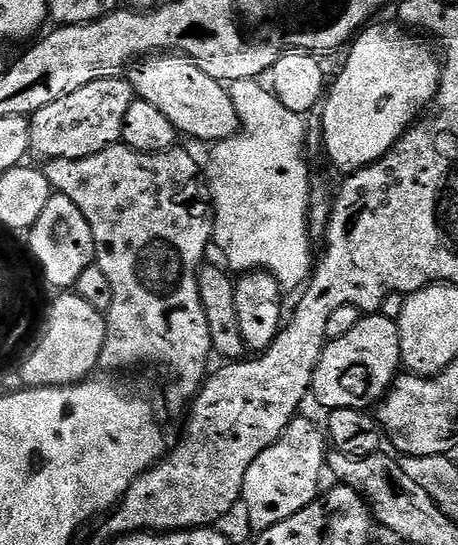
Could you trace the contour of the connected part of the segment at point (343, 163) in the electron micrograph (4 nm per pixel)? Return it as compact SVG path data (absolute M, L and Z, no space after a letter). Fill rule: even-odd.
M369 23L351 41L347 49L348 61L345 62L344 69L337 74L336 81L333 84L331 81L326 92L324 151L327 159L332 159L340 174L358 172L366 165L373 164L375 160L381 160L404 137L404 133L420 119L432 99L436 97L440 85L441 61L437 53L435 56L419 40L421 39L419 35L400 26L383 28L376 23Z

